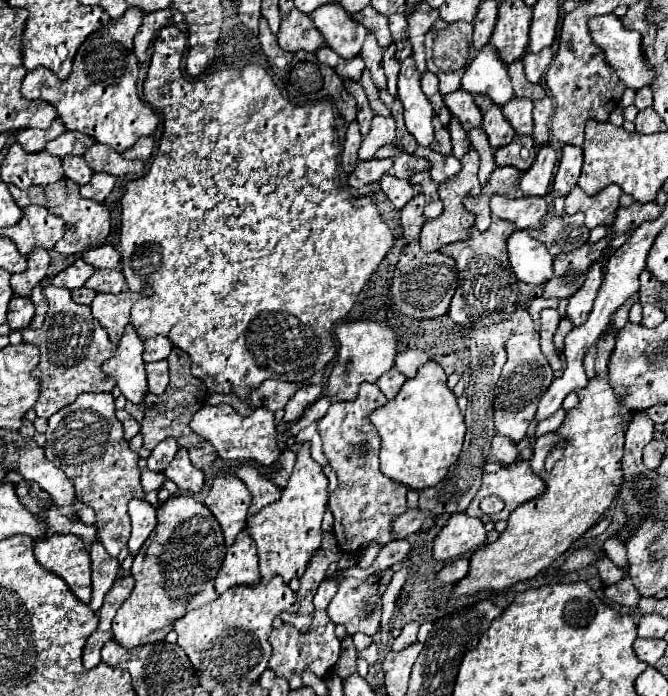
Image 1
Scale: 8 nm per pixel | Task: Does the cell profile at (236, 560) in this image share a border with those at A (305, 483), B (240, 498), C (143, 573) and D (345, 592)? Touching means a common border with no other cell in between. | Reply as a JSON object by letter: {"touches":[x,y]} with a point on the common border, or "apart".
{"A":{"touches":[256,553]},"B":{"touches":[236,537]},"C":{"touches":[218,572]},"D":"apart"}

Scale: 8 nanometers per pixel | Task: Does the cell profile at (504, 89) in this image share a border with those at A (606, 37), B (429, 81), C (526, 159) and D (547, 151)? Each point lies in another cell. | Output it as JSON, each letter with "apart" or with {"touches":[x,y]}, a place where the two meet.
{"A":"apart","B":"apart","C":"apart","D":"apart"}

